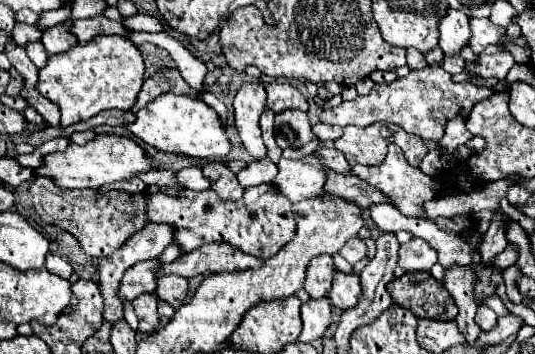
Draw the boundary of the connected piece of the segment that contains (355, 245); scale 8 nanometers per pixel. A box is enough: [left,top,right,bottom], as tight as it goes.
[340,239,366,265]

